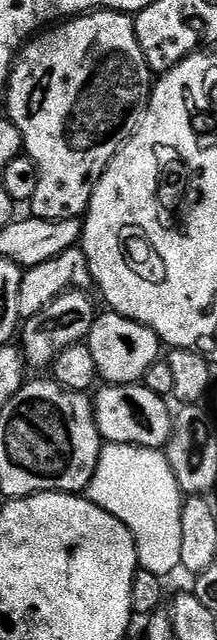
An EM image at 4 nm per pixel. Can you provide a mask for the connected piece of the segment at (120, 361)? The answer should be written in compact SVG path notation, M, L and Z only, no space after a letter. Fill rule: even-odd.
M113 312L105 313L99 313L95 317L84 343L92 352L99 379L111 386L132 386L141 383L148 368L152 368L152 364L159 361L164 350L163 343L158 341L156 332L152 332L144 324Z

